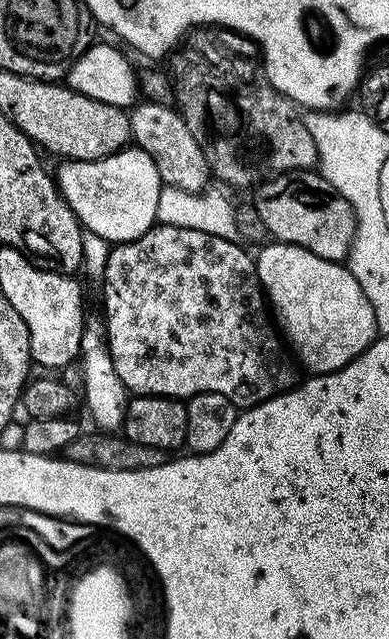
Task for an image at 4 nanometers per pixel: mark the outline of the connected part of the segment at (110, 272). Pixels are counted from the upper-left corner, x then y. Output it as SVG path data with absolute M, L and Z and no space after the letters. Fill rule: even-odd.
M155 224L150 227L148 232L144 232L144 236L131 242L115 245L110 250L106 268L102 271L100 285L102 285L103 292L106 293L107 316L118 318L118 338L109 337L107 345L114 368L127 391L163 394L166 398L183 400L189 400L196 394L216 392L228 400L232 400L232 404L236 407L249 408L258 406L276 394L284 394L286 391L294 389L300 378L300 375L294 371L295 359L288 353L283 339L276 333L275 323L268 313L267 299L264 297L261 284L258 283L258 268L255 259L251 255L249 258L241 248L243 249L238 242L229 242L220 236L208 236L208 232L196 232L192 228Z

